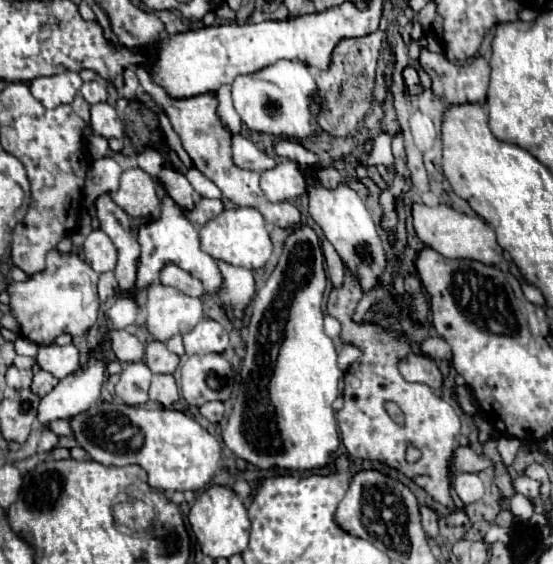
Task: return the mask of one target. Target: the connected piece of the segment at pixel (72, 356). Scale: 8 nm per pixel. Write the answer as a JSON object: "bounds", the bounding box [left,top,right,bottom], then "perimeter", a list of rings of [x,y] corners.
{"bounds":[37,344,79,378],"perimeter":[[[73,344],[67,346],[39,346],[37,354],[37,364],[39,368],[51,372],[55,378],[65,378],[67,374],[75,372],[79,368],[79,350]]]}

